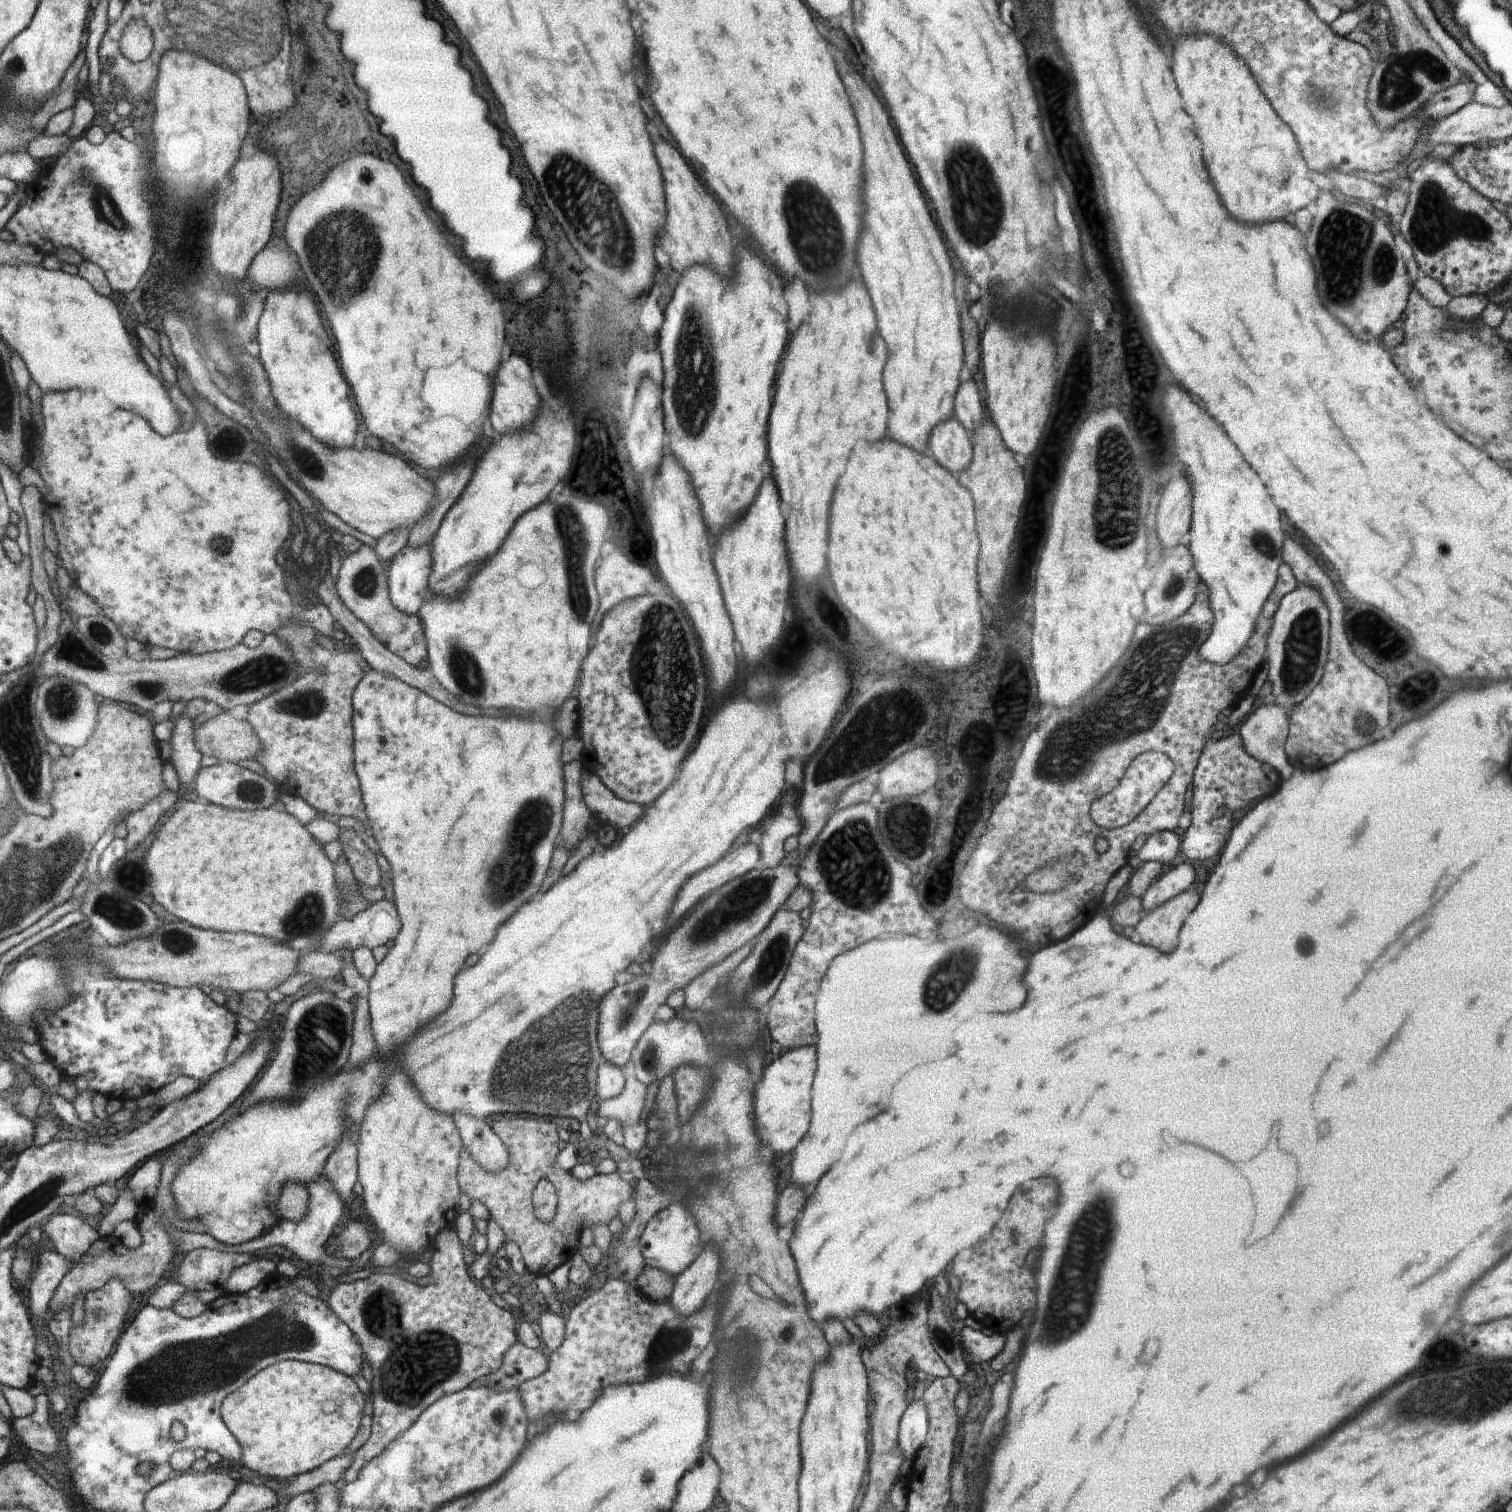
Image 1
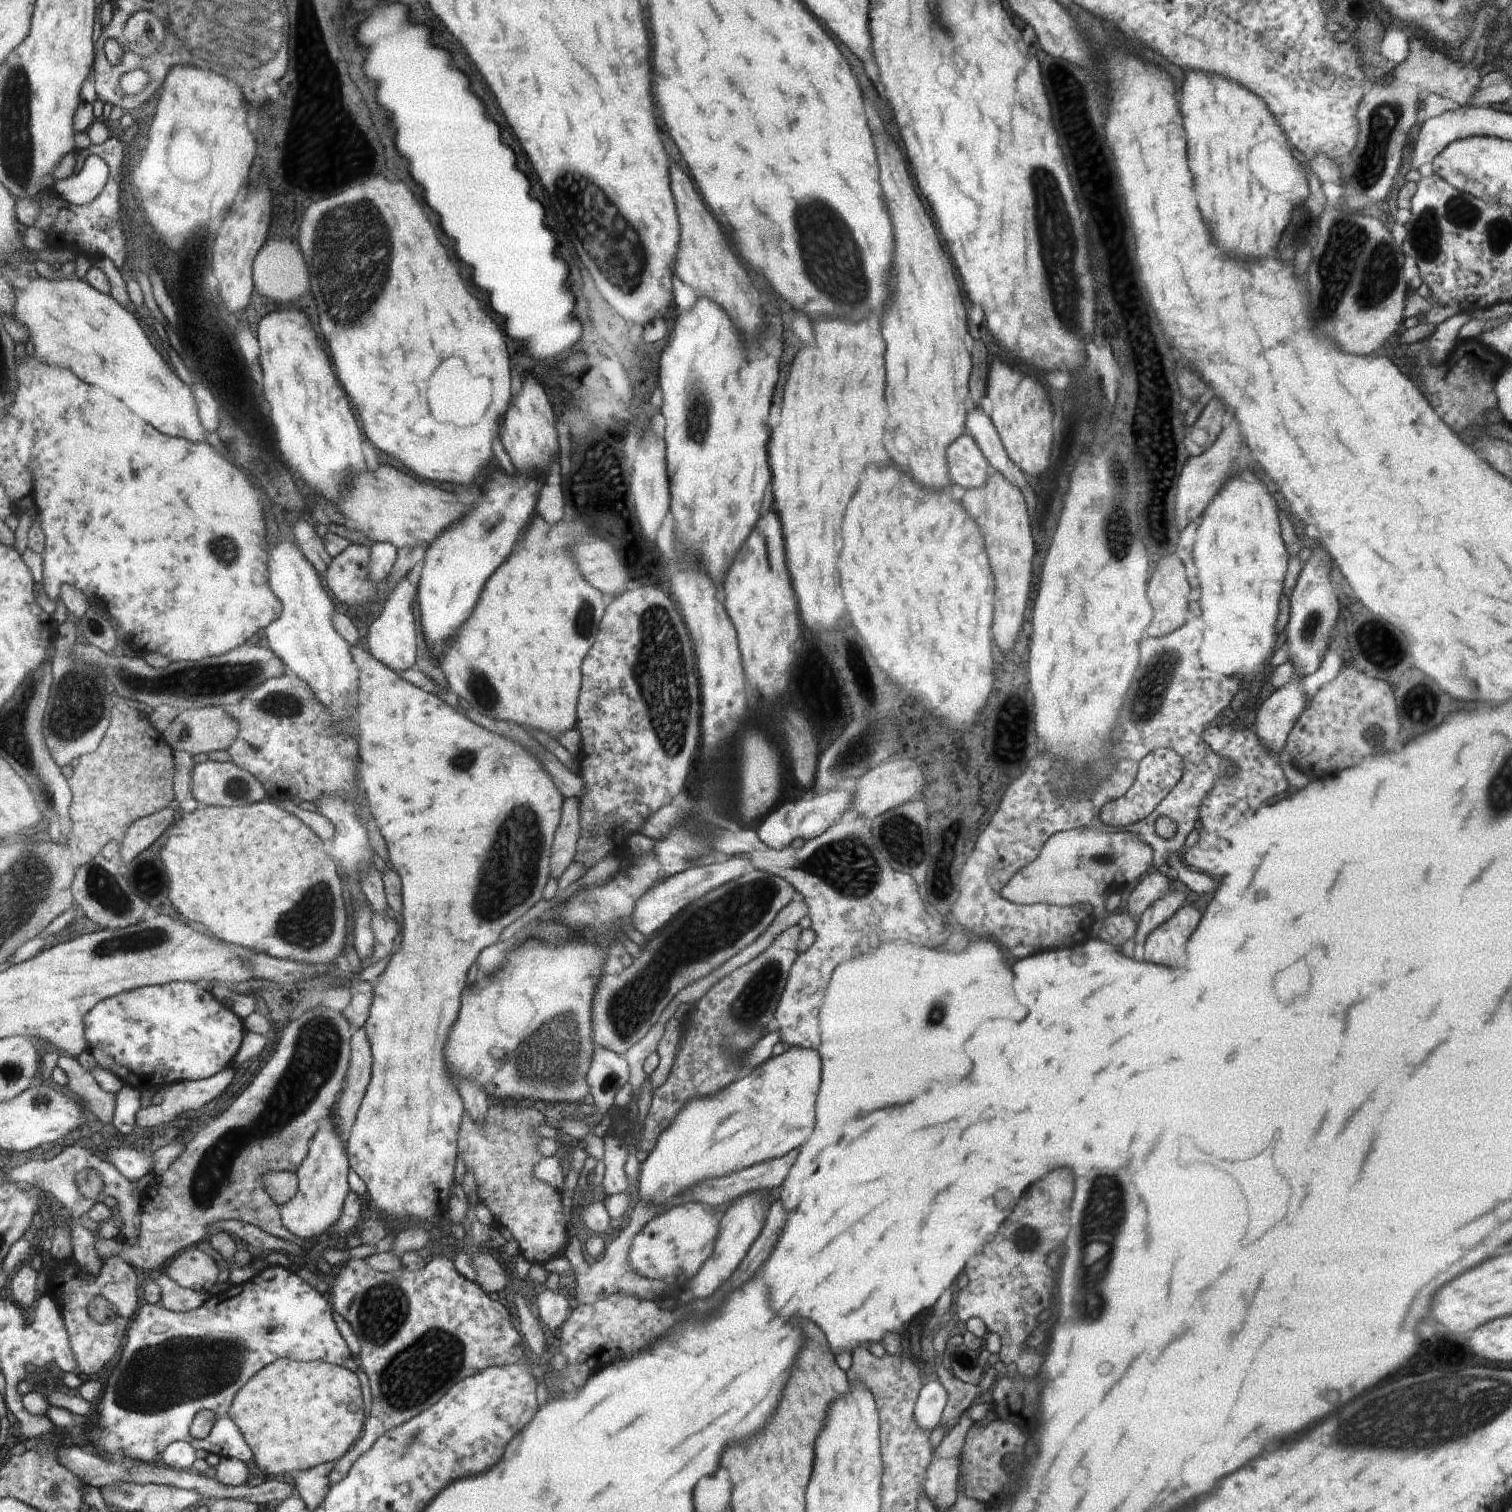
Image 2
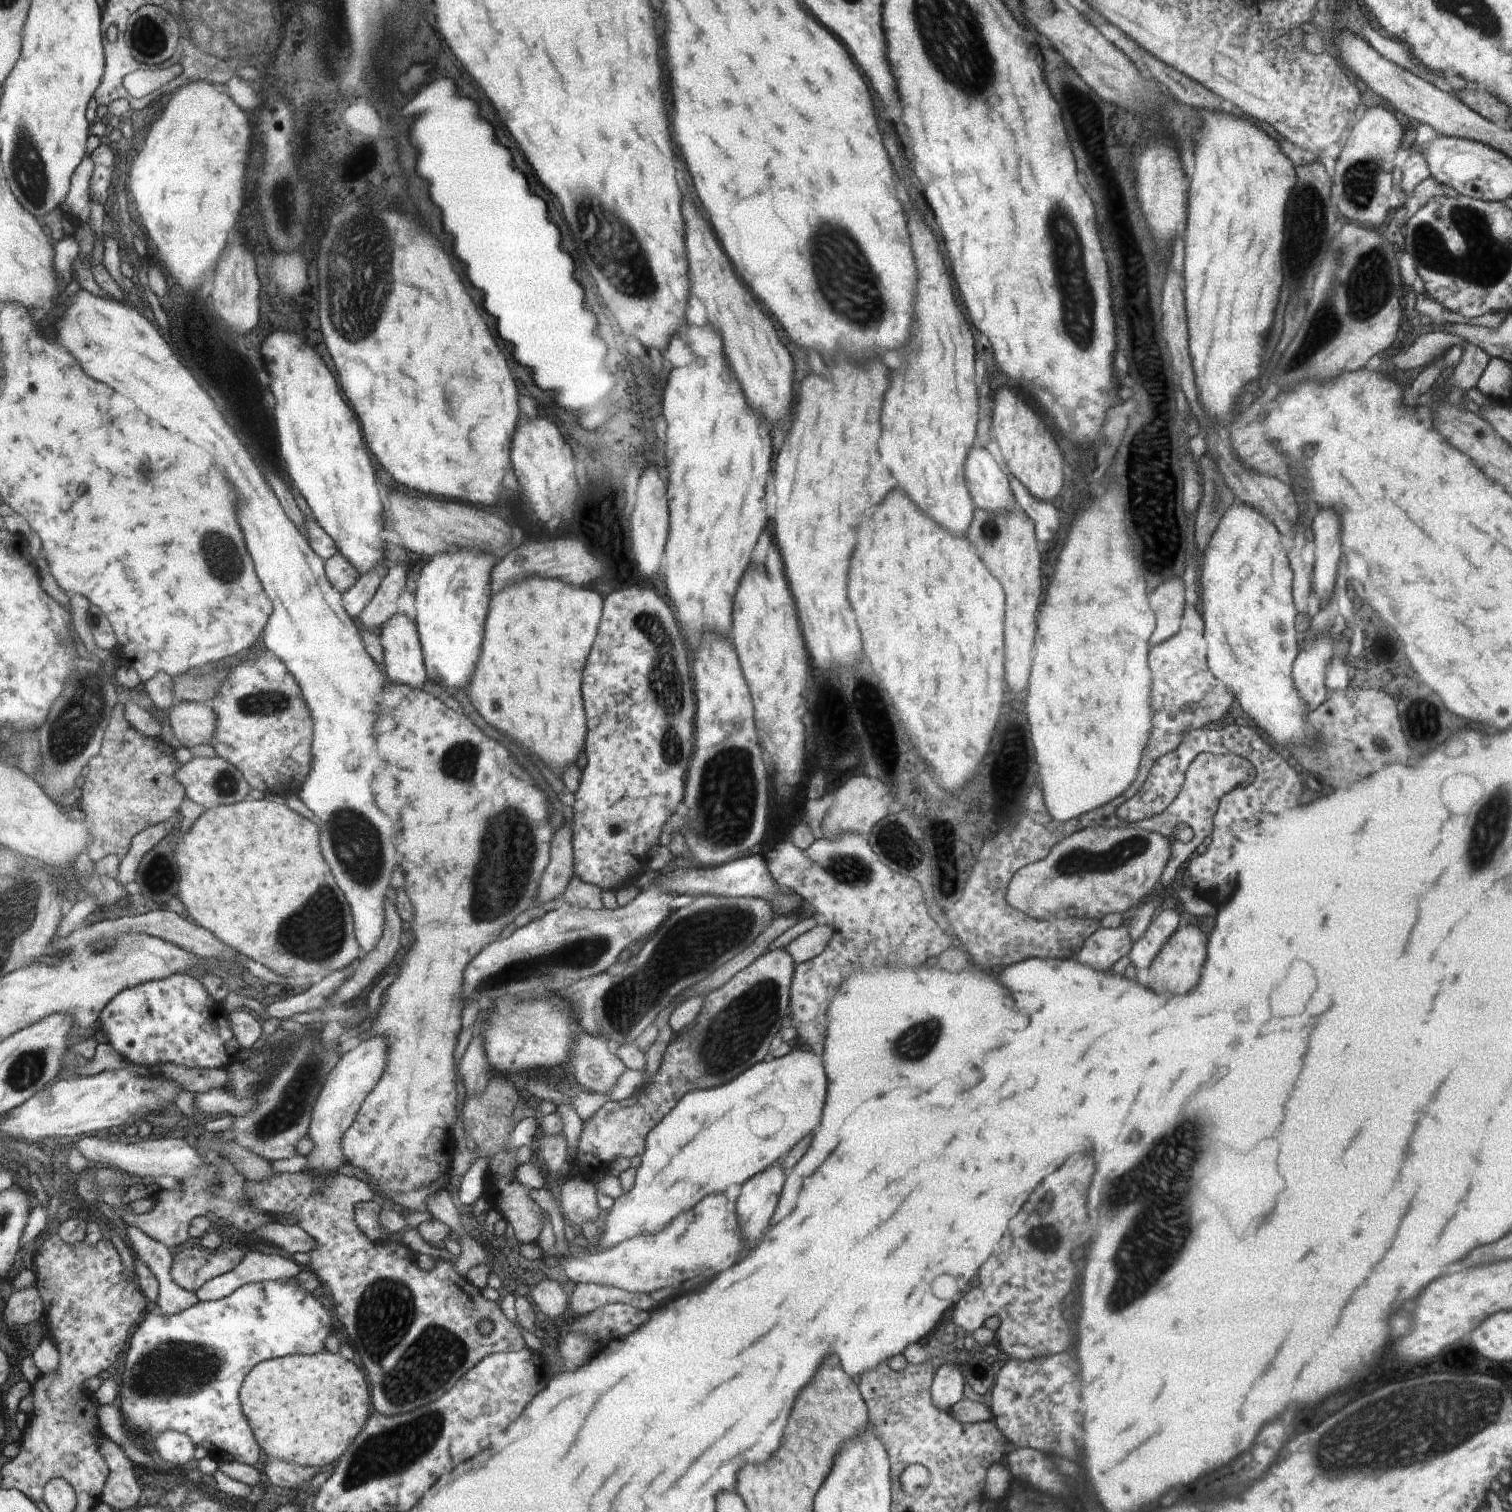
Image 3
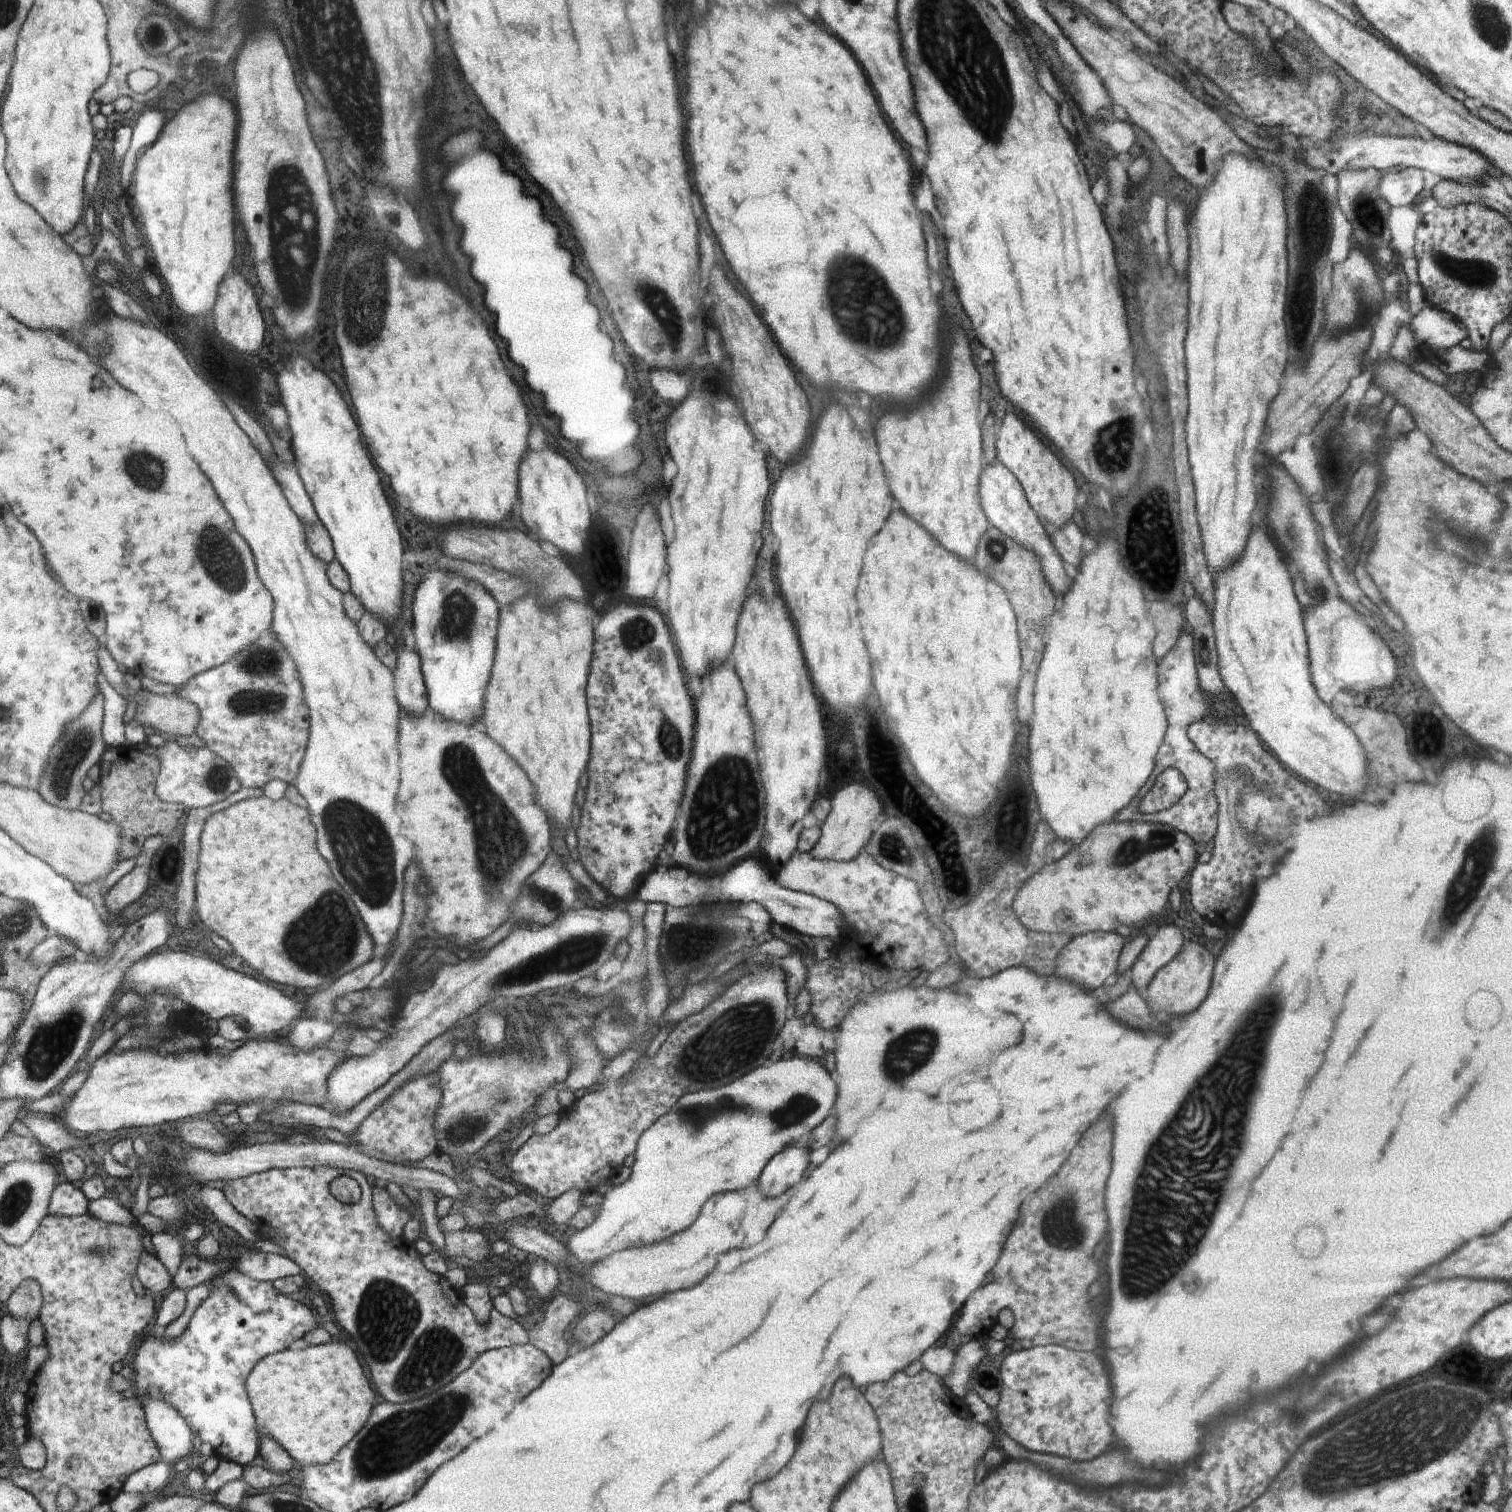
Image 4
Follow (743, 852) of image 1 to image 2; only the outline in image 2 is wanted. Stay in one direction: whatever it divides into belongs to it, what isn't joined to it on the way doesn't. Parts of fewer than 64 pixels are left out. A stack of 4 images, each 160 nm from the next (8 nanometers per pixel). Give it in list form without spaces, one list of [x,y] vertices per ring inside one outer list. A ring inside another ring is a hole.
[[[732,856],[725,862],[718,862],[706,866],[695,866],[684,870],[679,874],[674,874],[642,894],[638,902],[634,904],[632,912],[632,926],[641,934],[652,934],[658,928],[662,928],[670,918],[676,917],[682,910],[685,910],[690,904],[697,901],[698,898],[710,892],[710,890],[719,888],[728,882],[732,882],[745,876],[752,870],[751,862],[747,856]]]

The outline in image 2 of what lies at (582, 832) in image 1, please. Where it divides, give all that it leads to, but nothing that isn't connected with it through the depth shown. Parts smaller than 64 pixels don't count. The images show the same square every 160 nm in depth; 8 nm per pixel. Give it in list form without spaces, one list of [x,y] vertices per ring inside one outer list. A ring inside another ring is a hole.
[[[566,798],[561,827],[557,830],[557,838],[554,838],[553,857],[550,858],[550,872],[557,880],[568,868],[568,864],[574,860],[574,854],[577,854],[576,842],[581,834],[580,821],[581,810],[578,808],[578,799]]]

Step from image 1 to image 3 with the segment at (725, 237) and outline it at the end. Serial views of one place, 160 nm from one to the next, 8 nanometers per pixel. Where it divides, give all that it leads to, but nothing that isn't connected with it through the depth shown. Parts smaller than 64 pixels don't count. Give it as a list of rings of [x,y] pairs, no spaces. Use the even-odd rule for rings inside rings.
[[[686,202],[686,226],[690,226],[690,238],[686,238],[686,246],[690,246],[690,282],[694,282],[690,292],[702,300],[707,319],[719,333],[722,332],[723,342],[726,338],[724,350],[730,354],[730,366],[734,366],[734,374],[742,378],[742,386],[746,386],[746,394],[750,394],[754,408],[764,412],[770,420],[782,420],[792,404],[792,358],[778,340],[770,318],[734,274],[730,260],[692,202]]]

